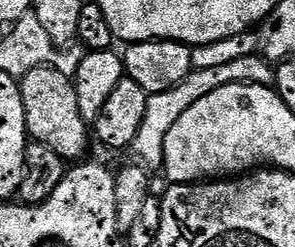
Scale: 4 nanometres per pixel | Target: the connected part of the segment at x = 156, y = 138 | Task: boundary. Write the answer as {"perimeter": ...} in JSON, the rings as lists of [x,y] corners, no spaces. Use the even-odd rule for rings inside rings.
{"perimeter":[[[241,57],[232,59],[232,63],[224,63],[224,67],[193,68],[187,77],[180,83],[176,83],[176,87],[172,87],[168,91],[151,93],[148,99],[148,111],[144,111],[144,123],[140,123],[140,132],[136,135],[132,146],[132,153],[139,157],[135,158],[146,167],[161,166],[164,159],[164,139],[168,135],[168,131],[172,131],[172,123],[176,123],[176,119],[180,119],[180,115],[184,115],[184,111],[188,111],[188,107],[192,107],[192,103],[204,99],[204,95],[212,95],[212,91],[216,91],[216,87],[228,87],[232,83],[263,84],[264,77],[260,70],[254,69],[254,63],[256,63],[254,57]]]}

